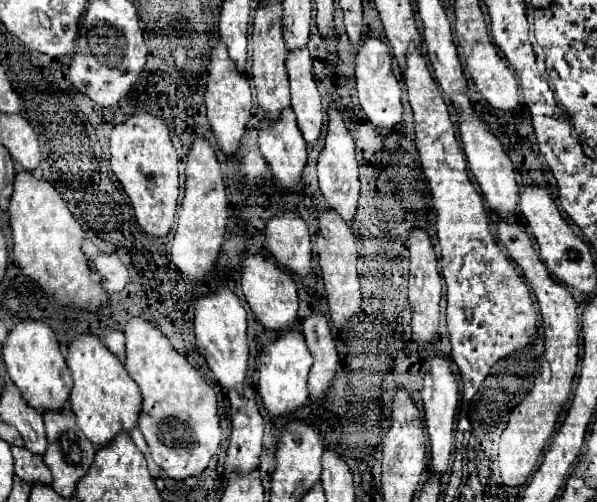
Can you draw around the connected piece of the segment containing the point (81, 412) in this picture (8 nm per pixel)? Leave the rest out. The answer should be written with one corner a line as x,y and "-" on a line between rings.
80,333
68,343
66,365
72,371
74,385
68,397
70,409
76,413
78,427
88,439
102,447
110,443
116,433
132,431
138,423
142,395
136,387
136,381
128,375
124,363
100,341
94,333

